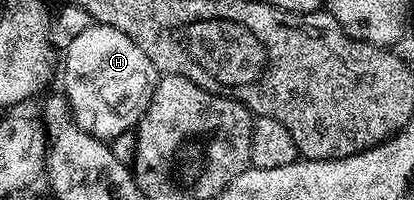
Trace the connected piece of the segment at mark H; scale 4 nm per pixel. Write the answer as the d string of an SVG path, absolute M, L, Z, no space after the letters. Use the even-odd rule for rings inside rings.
M92 23L65 49L60 76L72 117L88 134L111 141L133 130L149 106L160 72L142 47L122 31L105 24Z

